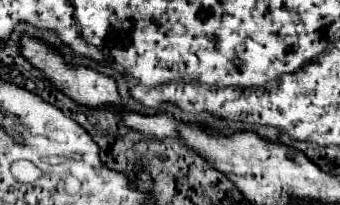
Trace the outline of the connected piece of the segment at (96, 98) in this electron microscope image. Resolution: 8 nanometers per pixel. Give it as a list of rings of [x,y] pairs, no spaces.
[[[23,37],[21,39],[21,53],[37,67],[45,73],[45,77],[49,81],[55,83],[57,89],[61,89],[65,95],[69,95],[73,101],[85,105],[85,107],[103,107],[103,105],[119,105],[119,93],[117,93],[117,85],[113,79],[99,75],[91,69],[79,67],[79,69],[71,69],[65,65],[65,61],[47,45],[43,45],[43,41],[39,39],[31,39],[31,37]]]

